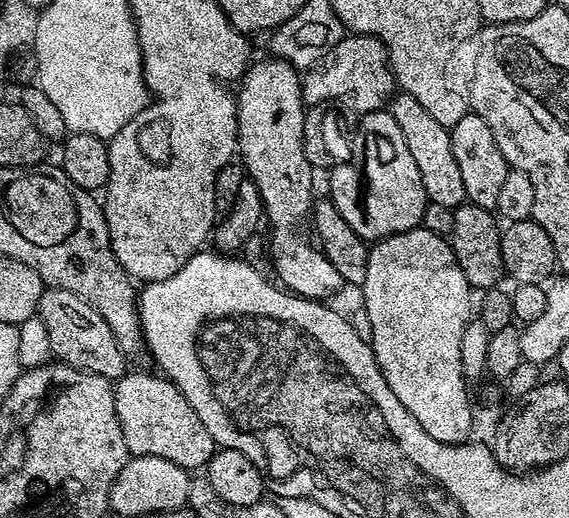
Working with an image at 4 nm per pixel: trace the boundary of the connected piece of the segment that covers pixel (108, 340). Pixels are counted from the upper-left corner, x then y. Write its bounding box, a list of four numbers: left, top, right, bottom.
[36,287,127,381]

